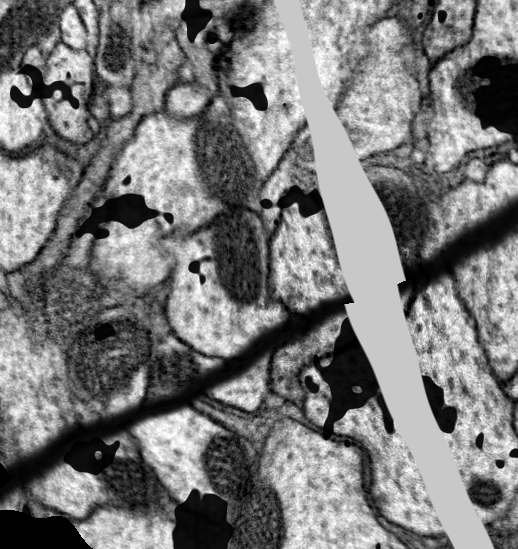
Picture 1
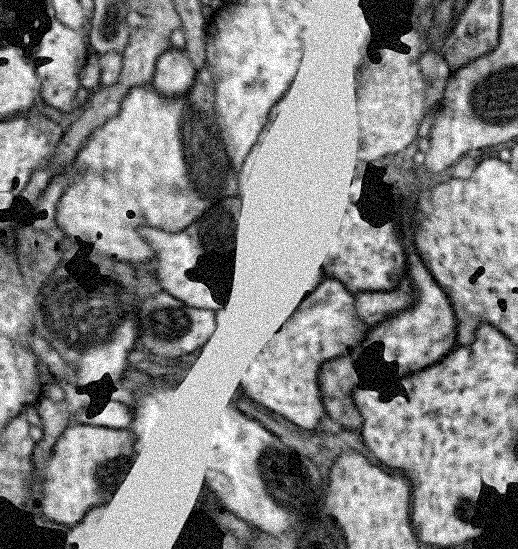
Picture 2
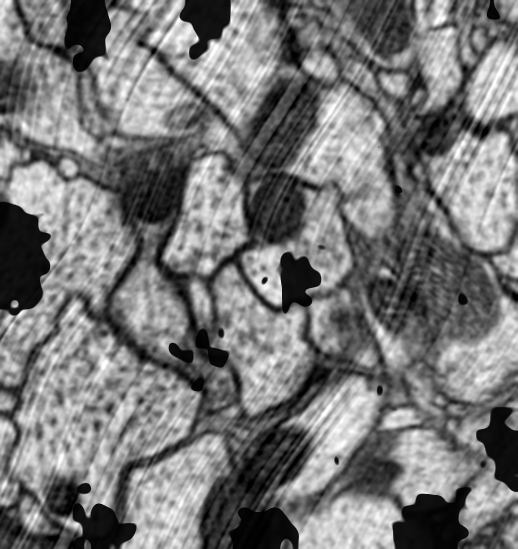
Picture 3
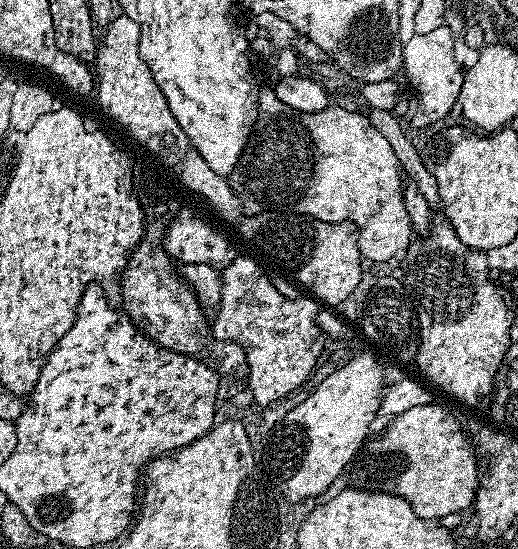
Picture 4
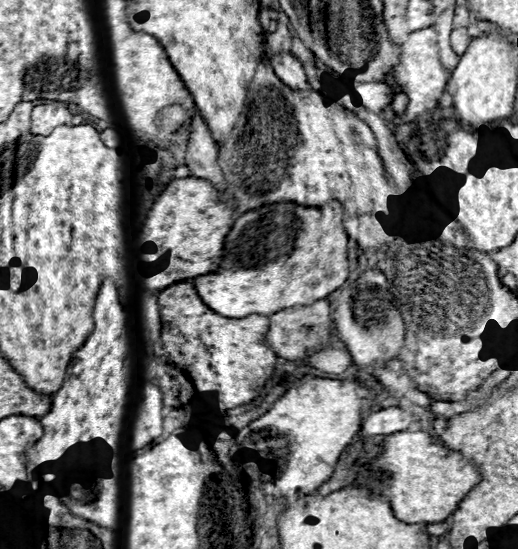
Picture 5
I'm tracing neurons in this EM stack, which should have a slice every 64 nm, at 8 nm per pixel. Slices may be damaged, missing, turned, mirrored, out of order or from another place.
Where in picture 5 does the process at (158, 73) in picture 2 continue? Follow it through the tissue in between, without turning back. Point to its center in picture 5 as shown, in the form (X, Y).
(287, 67)

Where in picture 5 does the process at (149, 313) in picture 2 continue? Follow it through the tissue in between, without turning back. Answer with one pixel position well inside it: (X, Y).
(296, 330)

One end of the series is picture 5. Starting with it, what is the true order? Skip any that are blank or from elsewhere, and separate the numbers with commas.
5, 3, 4, 1, 2

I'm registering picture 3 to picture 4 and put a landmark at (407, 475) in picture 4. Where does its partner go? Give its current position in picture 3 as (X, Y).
(395, 480)

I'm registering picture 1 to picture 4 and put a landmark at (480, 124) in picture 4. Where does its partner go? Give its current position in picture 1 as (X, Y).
(23, 142)

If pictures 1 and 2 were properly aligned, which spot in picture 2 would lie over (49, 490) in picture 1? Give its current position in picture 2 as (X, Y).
(49, 504)

